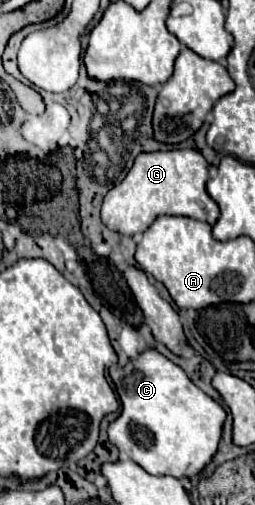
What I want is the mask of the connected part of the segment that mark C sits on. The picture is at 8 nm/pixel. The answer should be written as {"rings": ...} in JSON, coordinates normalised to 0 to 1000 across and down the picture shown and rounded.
{"rings":[[[576,691],[561,703],[545,703],[537,715],[506,719],[482,731],[443,727],[427,743],[475,790],[475,818],[427,842],[427,873],[592,941],[671,941],[694,949],[710,945],[749,949],[796,937],[804,925],[843,905],[875,861],[875,838],[890,830],[875,806],[851,794],[835,794],[812,778],[796,778],[773,762],[757,762],[710,727],[694,727],[678,715],[663,715],[655,707],[600,691]]]}

